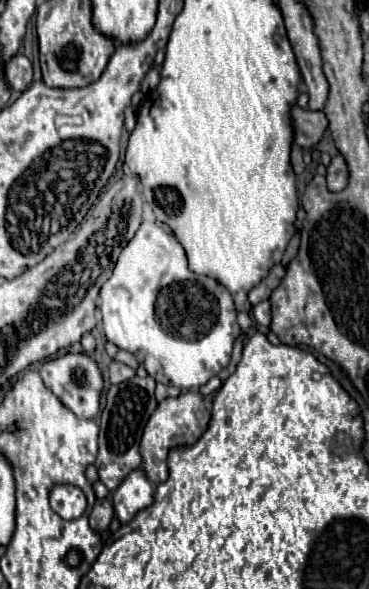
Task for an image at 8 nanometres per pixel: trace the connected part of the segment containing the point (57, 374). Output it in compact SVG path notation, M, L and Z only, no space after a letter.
M66 353L56 359L50 359L40 369L44 385L62 401L64 407L76 409L80 419L94 419L100 411L100 393L104 387L102 371L98 363L86 353Z

